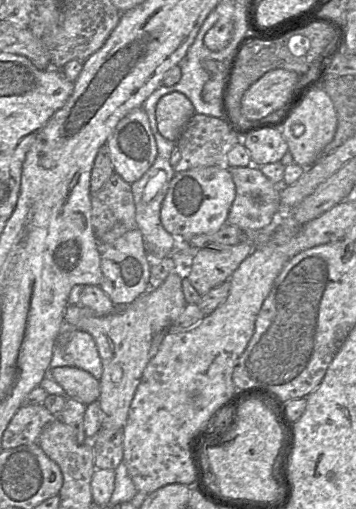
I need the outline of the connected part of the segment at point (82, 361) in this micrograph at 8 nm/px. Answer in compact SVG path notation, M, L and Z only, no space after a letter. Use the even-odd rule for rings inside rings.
M69 329L53 351L49 368L77 367L89 372L98 381L102 376L102 361L94 338L80 329Z

